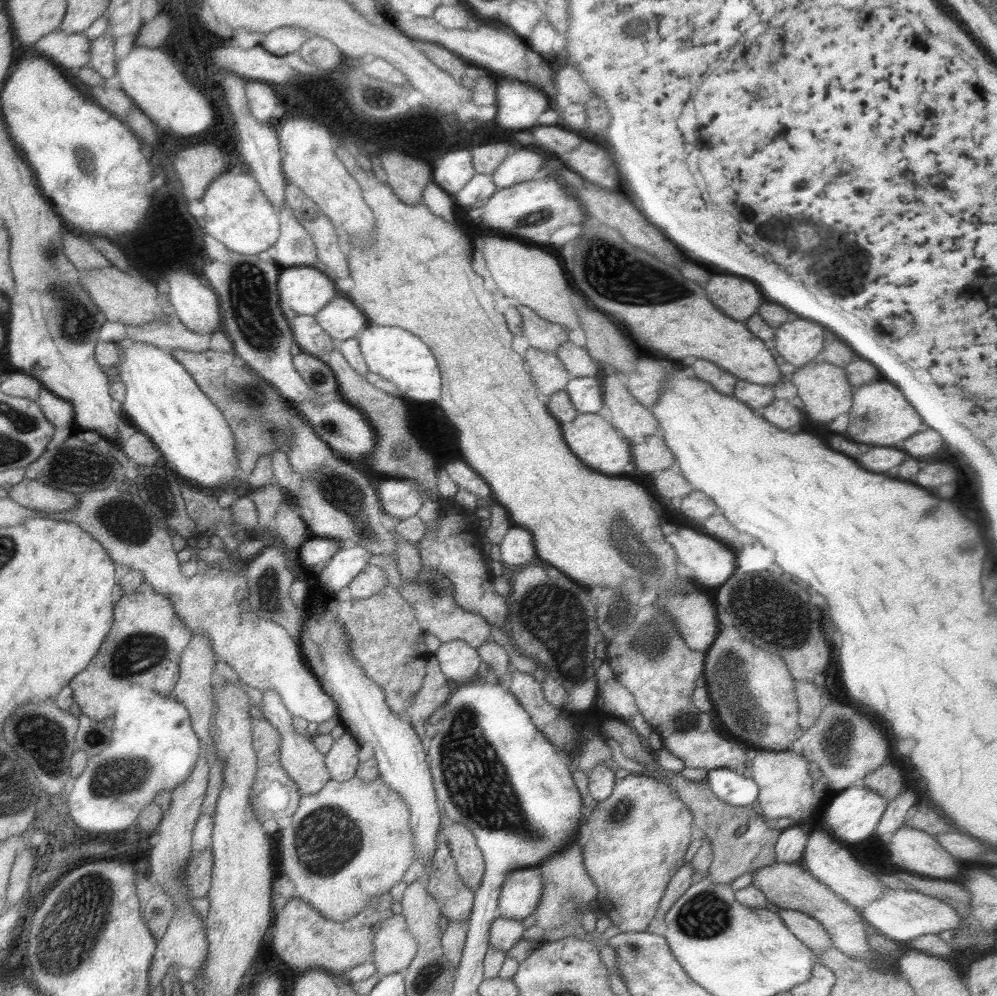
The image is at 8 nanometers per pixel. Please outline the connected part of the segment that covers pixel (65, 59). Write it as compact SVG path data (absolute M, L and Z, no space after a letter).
M49 32L47 36L39 38L33 48L61 64L65 70L79 70L89 64L89 38L85 34L65 34L65 32Z

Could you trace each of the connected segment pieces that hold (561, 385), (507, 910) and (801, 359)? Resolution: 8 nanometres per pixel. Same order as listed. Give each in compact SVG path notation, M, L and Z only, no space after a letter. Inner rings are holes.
M527 348L525 352L525 364L529 370L529 378L537 386L537 394L547 400L555 392L565 390L571 376L559 362L559 356L555 352L543 352L537 348Z
M537 868L513 870L503 882L499 896L501 918L523 922L529 918L543 896L543 880Z
M793 320L785 322L775 330L773 350L799 370L801 366L819 360L819 354L823 352L823 326L807 320Z

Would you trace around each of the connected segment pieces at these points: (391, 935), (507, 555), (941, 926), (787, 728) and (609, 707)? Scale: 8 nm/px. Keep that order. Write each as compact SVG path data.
M393 914L381 926L381 930L375 934L373 946L375 952L371 960L375 962L379 978L407 970L417 954L417 942L411 932L407 932L405 918L399 914Z
M523 526L509 528L499 546L501 546L501 562L511 566L511 570L515 570L515 566L531 564L535 558L535 540L531 532L525 530Z
M889 888L889 892L883 898L871 902L869 906L861 908L859 912L861 912L863 920L867 922L867 926L871 926L877 934L881 934L889 940L899 942L901 946L907 946L909 940L913 940L917 936L925 936L925 934L937 936L945 930L957 930L957 926L961 924L961 916L943 900L931 898L931 896L925 896L919 892L909 892L909 890L891 890Z
M719 628L717 638L711 642L711 648L705 652L705 688L709 690L709 696L713 700L713 708L717 710L723 726L735 734L737 738L749 742L757 750L791 750L797 744L795 732L799 728L799 704L795 694L795 680L791 678L785 662L781 656L769 654L765 650L759 650L749 640L743 640L743 636L735 628Z
M611 678L607 682L603 682L603 686L599 688L599 708L615 718L621 718L629 724L629 720L633 718L633 714L637 712L637 704L633 694L619 684L617 678Z

